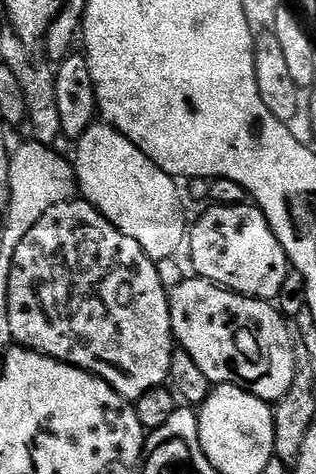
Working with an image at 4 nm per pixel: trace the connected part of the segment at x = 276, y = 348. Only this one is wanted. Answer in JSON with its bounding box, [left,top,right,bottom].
[168,275,294,403]

